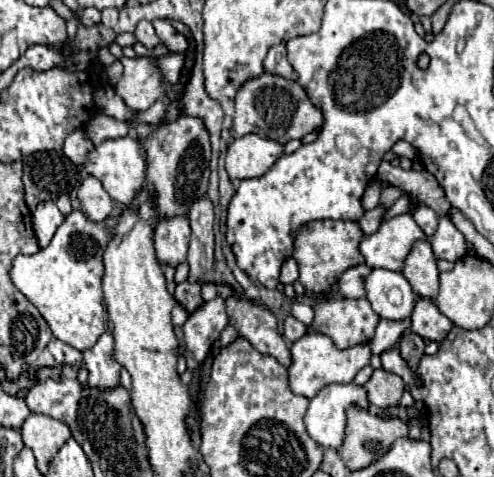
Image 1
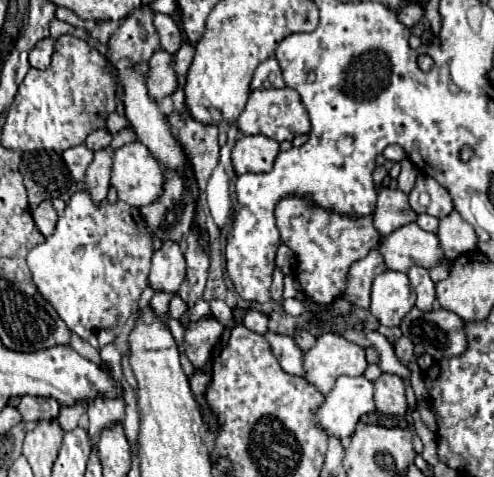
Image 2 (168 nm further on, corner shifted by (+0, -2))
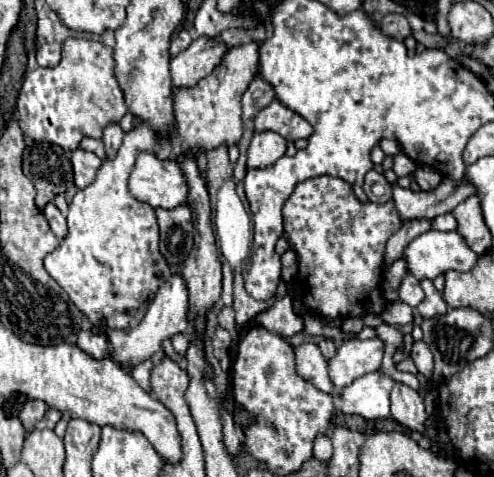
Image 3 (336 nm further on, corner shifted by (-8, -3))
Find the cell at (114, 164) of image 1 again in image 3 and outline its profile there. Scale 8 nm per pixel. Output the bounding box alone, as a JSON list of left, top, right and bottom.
[128,153,188,209]

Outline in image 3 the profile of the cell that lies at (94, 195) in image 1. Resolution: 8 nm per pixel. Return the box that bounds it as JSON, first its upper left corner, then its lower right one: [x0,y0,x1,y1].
[104,125,124,159]

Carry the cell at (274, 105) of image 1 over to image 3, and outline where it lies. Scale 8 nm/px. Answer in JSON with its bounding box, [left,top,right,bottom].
[254,99,312,141]

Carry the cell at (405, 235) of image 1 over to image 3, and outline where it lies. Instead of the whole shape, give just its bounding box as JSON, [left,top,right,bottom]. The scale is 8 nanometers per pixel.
[404,231,478,279]

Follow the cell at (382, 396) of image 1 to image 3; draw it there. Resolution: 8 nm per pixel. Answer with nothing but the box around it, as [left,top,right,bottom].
[392,383,426,433]

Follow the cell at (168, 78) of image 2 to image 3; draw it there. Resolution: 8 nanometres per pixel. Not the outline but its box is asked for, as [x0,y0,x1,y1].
[170,37,226,89]

